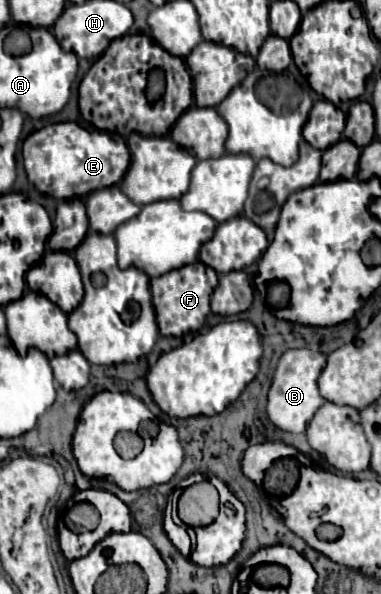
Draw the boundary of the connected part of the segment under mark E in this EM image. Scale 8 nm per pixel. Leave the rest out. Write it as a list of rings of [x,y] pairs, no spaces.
[[[58,122],[32,132],[22,146],[28,180],[52,198],[82,198],[92,190],[118,184],[128,166],[130,154],[126,142],[102,130],[86,130],[76,122]]]

